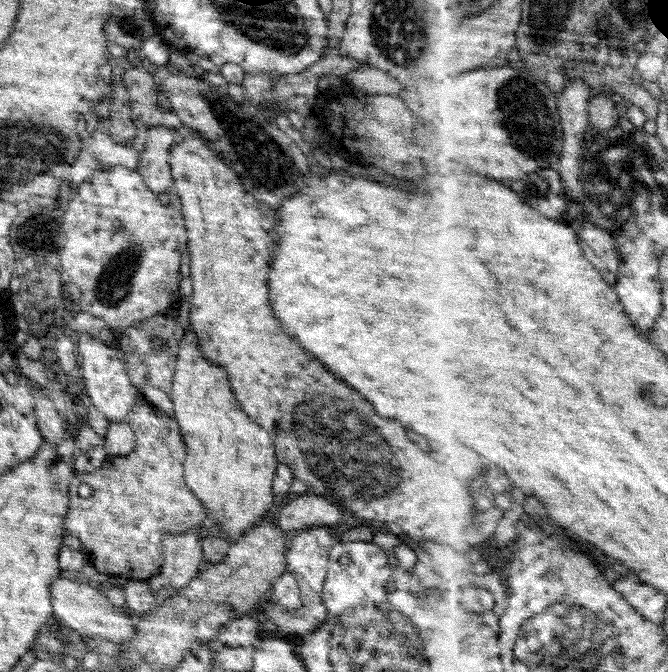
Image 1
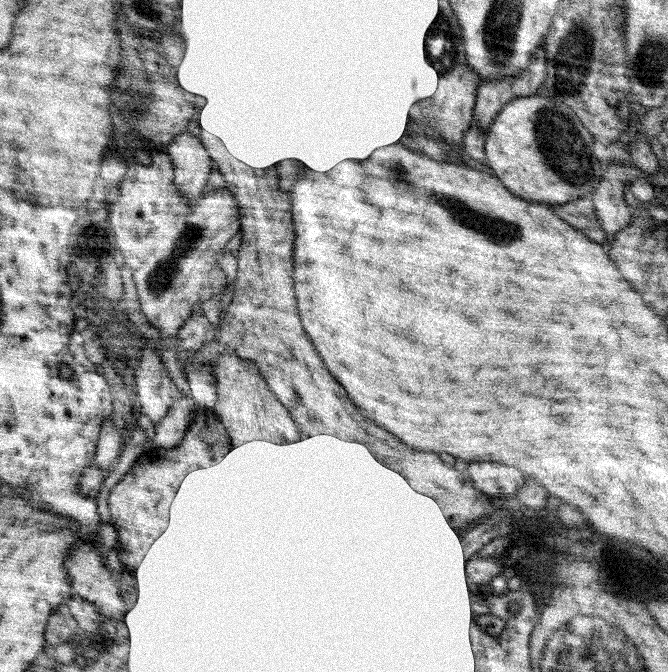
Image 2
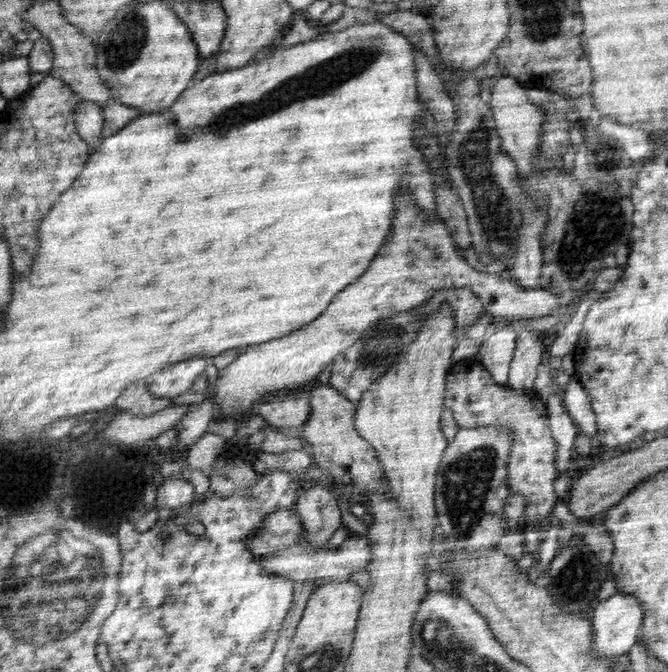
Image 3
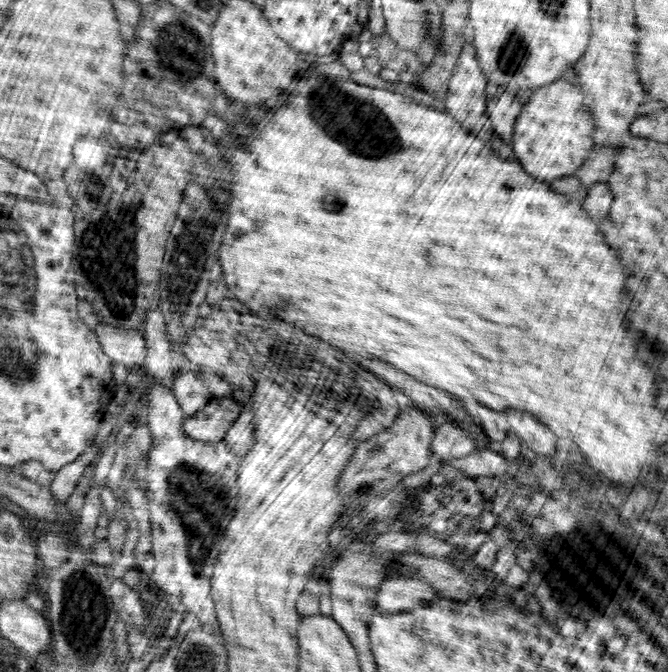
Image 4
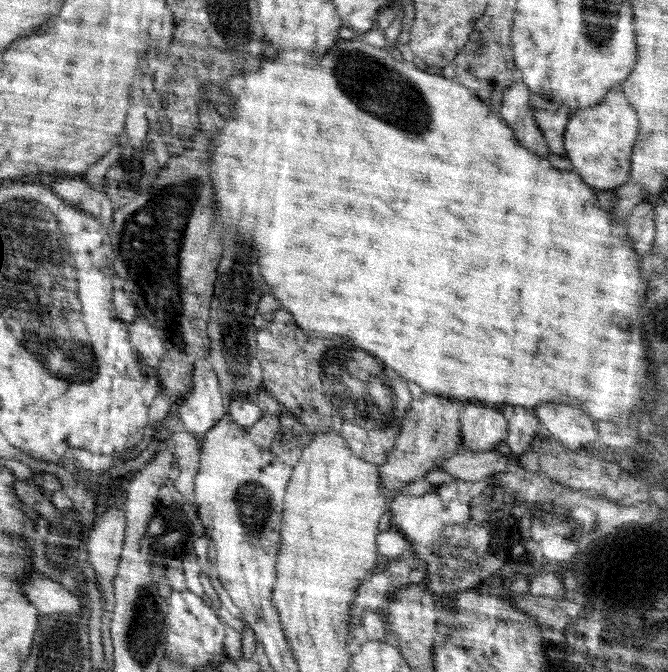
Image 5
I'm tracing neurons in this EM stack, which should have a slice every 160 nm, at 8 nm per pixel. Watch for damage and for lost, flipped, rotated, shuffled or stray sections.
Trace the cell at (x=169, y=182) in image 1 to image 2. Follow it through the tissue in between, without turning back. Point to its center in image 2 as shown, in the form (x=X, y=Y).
(x=191, y=165)

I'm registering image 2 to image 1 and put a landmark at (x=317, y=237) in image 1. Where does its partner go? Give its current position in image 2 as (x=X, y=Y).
(x=349, y=220)

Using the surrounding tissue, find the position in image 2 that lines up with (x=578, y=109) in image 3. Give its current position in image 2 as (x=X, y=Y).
(x=112, y=191)

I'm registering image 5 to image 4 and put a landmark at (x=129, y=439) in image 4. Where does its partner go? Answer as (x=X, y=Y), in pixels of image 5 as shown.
(x=183, y=439)

